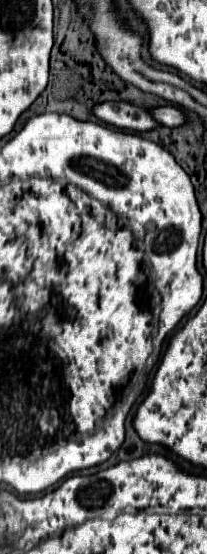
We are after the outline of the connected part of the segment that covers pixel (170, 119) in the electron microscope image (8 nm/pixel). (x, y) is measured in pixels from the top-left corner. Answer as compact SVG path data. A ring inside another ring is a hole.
M174 105L152 109L152 115L156 117L156 121L160 121L166 127L180 127L180 125L184 125L188 121L186 113L180 107L174 107Z

